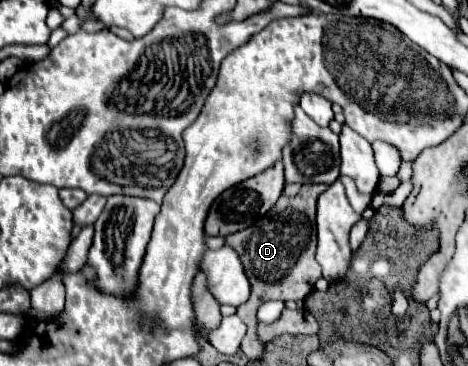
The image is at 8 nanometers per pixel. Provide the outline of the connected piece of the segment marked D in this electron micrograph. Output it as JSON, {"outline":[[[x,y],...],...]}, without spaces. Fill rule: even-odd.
{"outline":[[[302,185],[296,197],[282,195],[274,209],[258,219],[252,227],[242,229],[234,235],[226,237],[226,243],[232,245],[246,269],[246,275],[252,283],[250,299],[238,307],[238,317],[246,325],[256,325],[256,309],[270,299],[290,301],[290,299],[304,299],[310,293],[314,283],[322,277],[320,265],[314,259],[316,251],[316,201],[318,195],[328,185]]]}

